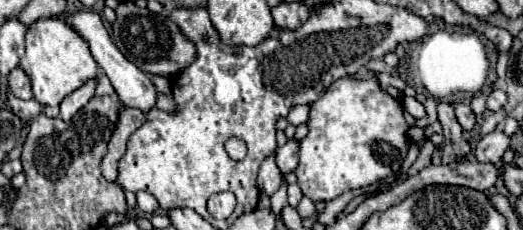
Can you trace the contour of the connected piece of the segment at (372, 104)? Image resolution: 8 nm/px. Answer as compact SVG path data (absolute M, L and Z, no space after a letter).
M343 77L309 107L309 133L299 141L297 185L313 203L331 201L345 191L373 185L399 171L409 151L407 121L397 99L377 81Z

